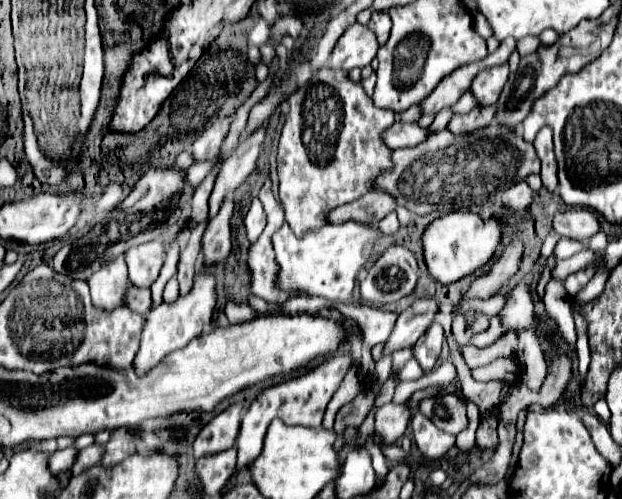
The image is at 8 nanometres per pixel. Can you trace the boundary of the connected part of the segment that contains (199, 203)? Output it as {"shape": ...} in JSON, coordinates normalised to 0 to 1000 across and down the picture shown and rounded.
{"shape":[[[346,335],[342,347],[333,351],[330,363],[317,375],[317,383],[314,383],[310,399],[307,399],[307,427],[304,427],[304,435],[301,435],[297,459],[304,459],[304,455],[310,455],[310,451],[323,447],[323,443],[333,435],[333,399],[336,399],[336,387],[339,387],[339,379],[342,379],[349,343],[352,343],[352,335]]]}

